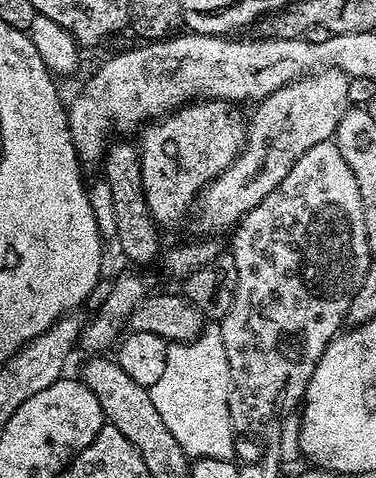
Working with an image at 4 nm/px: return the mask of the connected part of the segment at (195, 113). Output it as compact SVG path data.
M195 100L157 119L141 131L140 157L142 159L142 191L150 209L150 215L159 227L174 226L186 213L191 213L206 185L224 168L228 168L242 151L246 142L247 119L237 105L221 100Z

